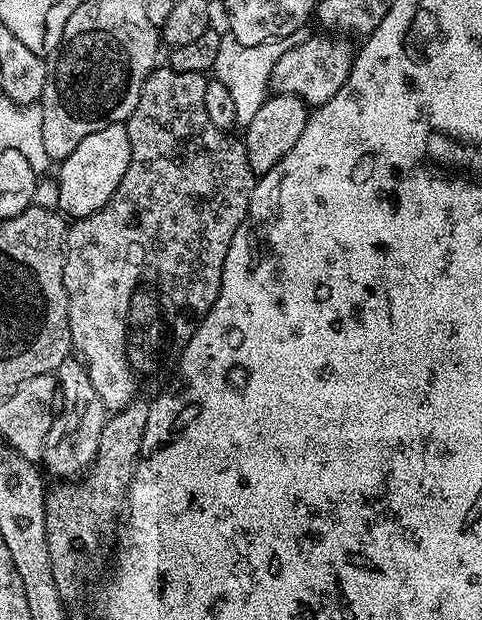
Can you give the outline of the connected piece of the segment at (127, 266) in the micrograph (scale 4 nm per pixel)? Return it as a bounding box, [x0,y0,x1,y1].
[64,68,258,412]

